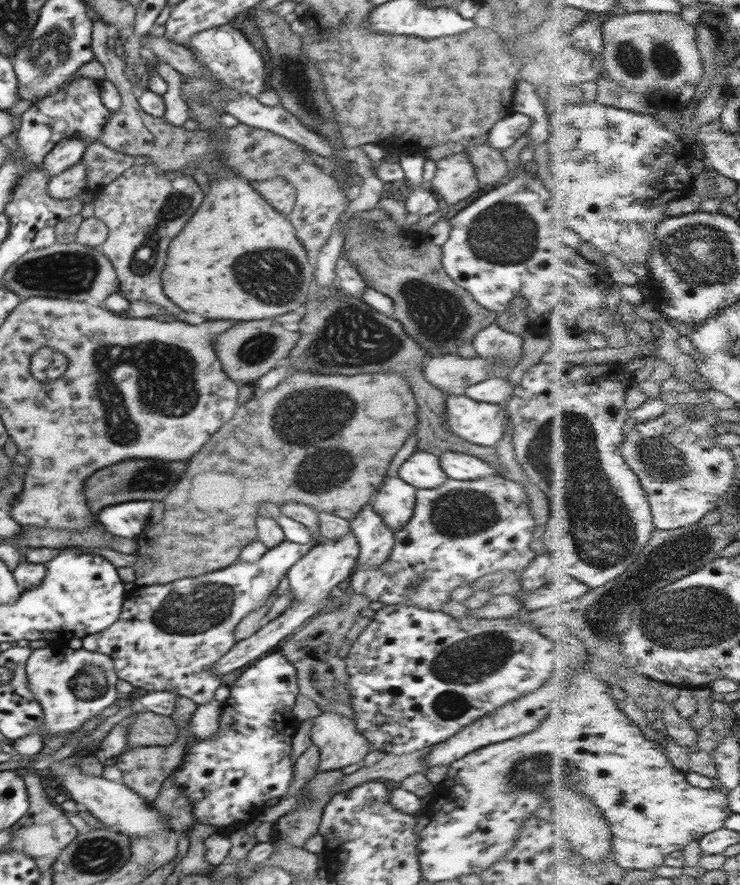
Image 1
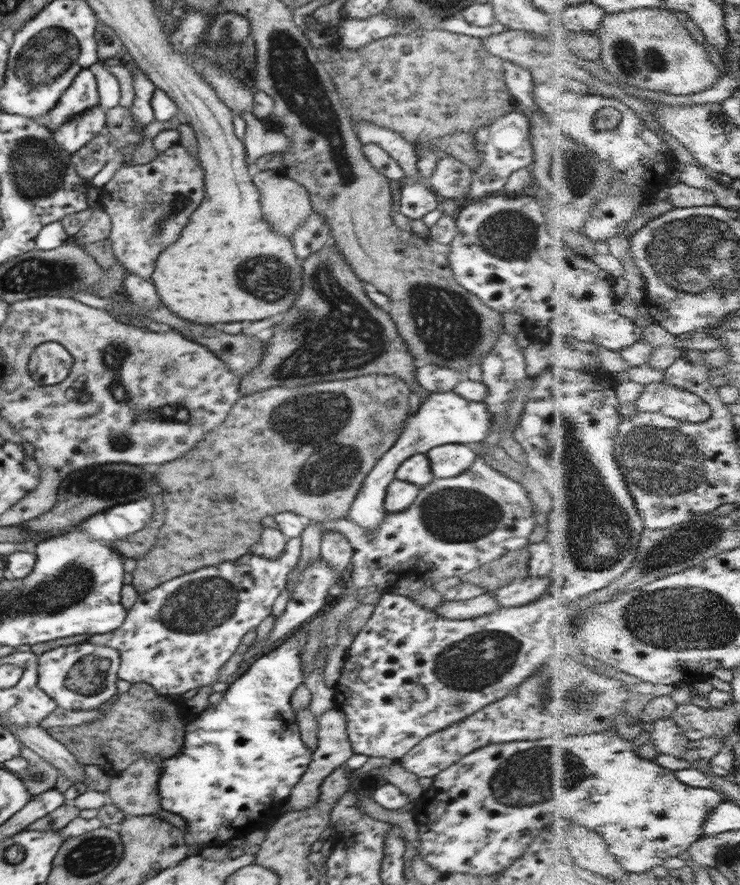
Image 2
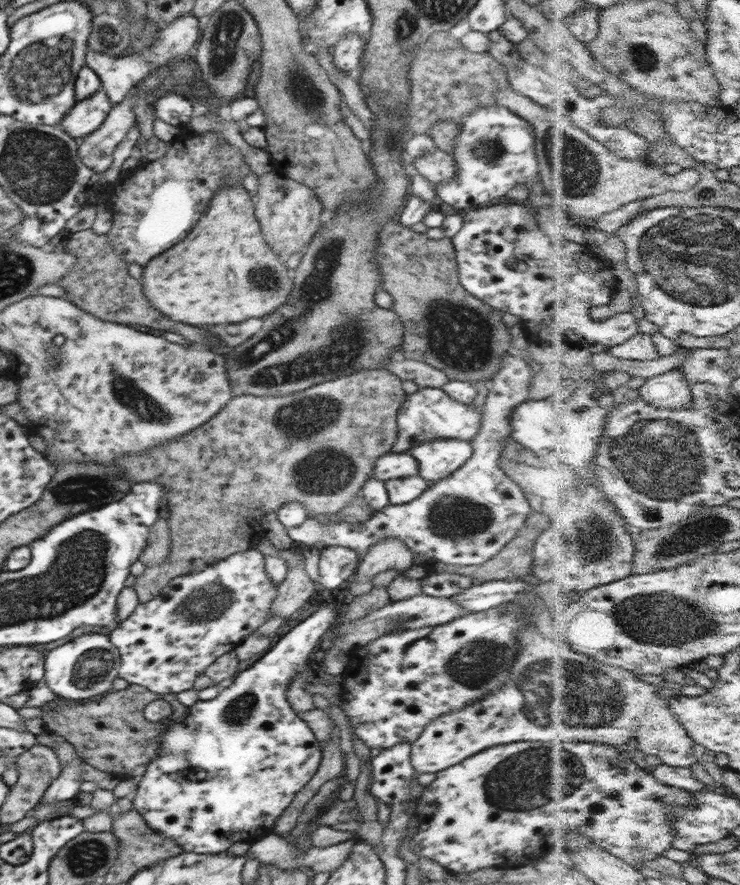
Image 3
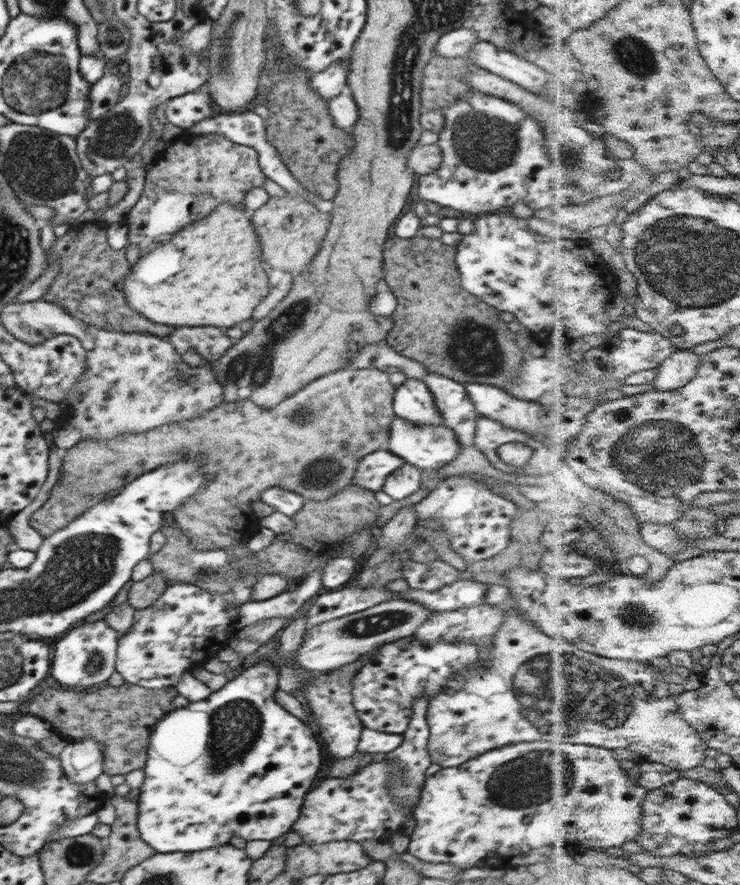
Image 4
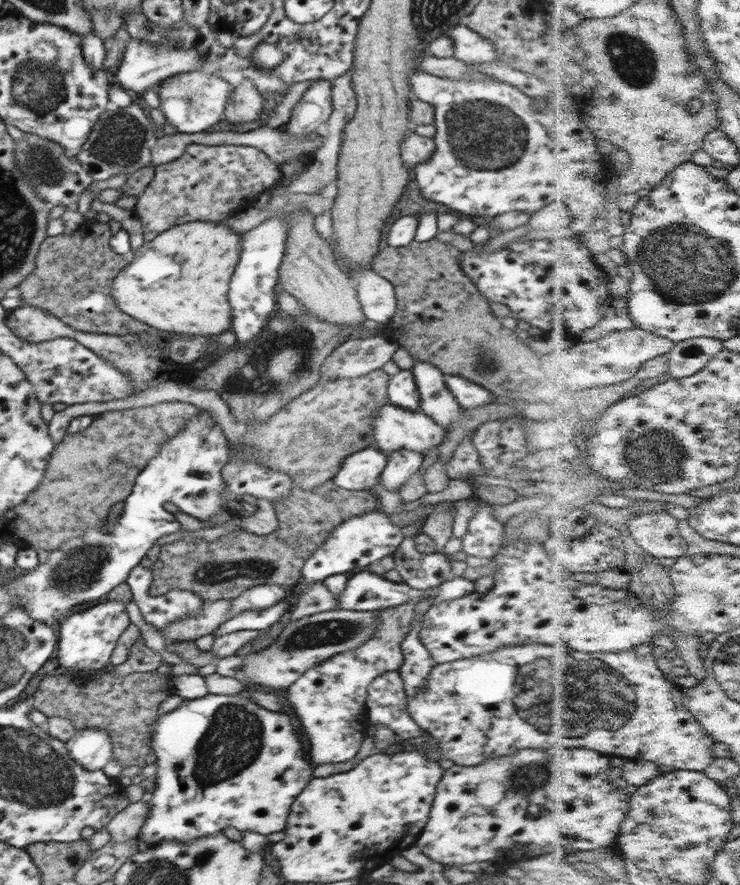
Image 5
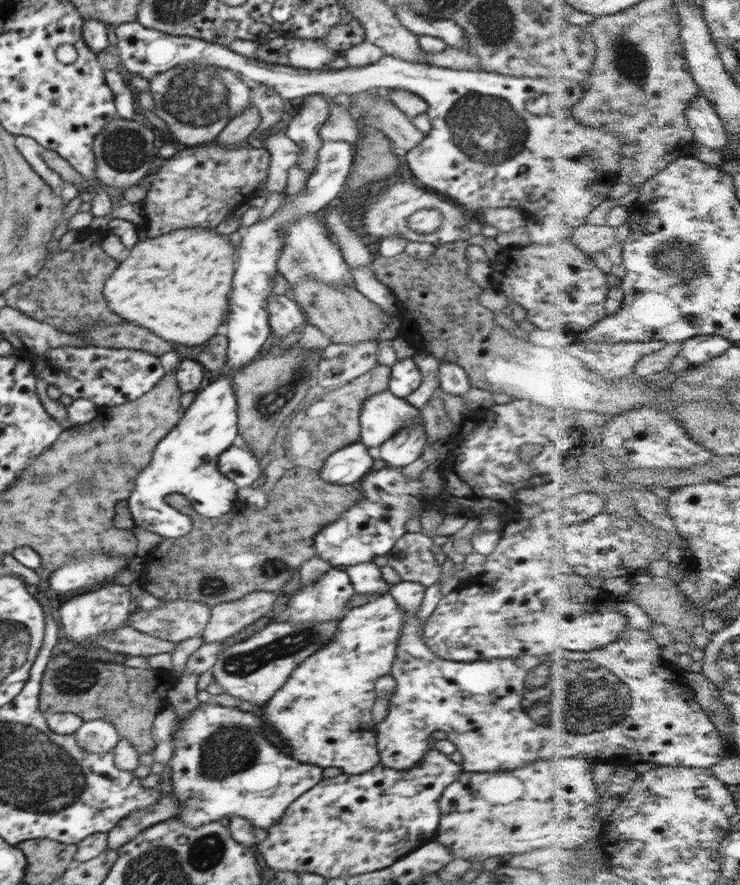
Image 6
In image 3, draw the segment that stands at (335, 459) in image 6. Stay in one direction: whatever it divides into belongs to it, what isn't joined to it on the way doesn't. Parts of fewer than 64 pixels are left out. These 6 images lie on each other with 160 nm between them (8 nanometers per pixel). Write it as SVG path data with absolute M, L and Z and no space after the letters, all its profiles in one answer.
M390 451L375 462L370 476L380 480L380 482L386 482L418 474L419 464L414 456L410 453L399 452L396 454Z

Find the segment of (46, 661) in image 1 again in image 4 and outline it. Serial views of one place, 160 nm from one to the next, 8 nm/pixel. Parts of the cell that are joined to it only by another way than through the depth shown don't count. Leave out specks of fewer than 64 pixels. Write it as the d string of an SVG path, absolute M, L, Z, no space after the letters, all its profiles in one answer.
M104 620L74 628L56 642L49 681L54 678L64 688L74 690L93 690L104 686L108 678L116 672L119 636L120 634Z

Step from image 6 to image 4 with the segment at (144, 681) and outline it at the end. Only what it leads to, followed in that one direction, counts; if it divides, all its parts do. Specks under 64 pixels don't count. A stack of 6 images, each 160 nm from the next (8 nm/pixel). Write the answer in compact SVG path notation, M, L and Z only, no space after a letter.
M126 682L118 687L105 684L93 690L74 690L66 688L54 690L54 688L50 688L49 684L49 687L29 701L28 705L30 714L40 716L51 722L55 733L64 734L70 740L82 738L94 738L98 740L99 743L104 746L103 773L126 775L134 770L145 768L148 760L147 749L151 732L156 726L156 723L164 715L175 709L173 698L178 695L174 687L155 690Z

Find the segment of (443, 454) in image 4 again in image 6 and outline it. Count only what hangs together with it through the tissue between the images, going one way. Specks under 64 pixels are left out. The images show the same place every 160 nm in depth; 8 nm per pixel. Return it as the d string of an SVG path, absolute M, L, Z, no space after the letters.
M383 390L363 402L359 423L360 441L367 447L377 449L397 432L413 424L423 425L421 412L406 399Z

